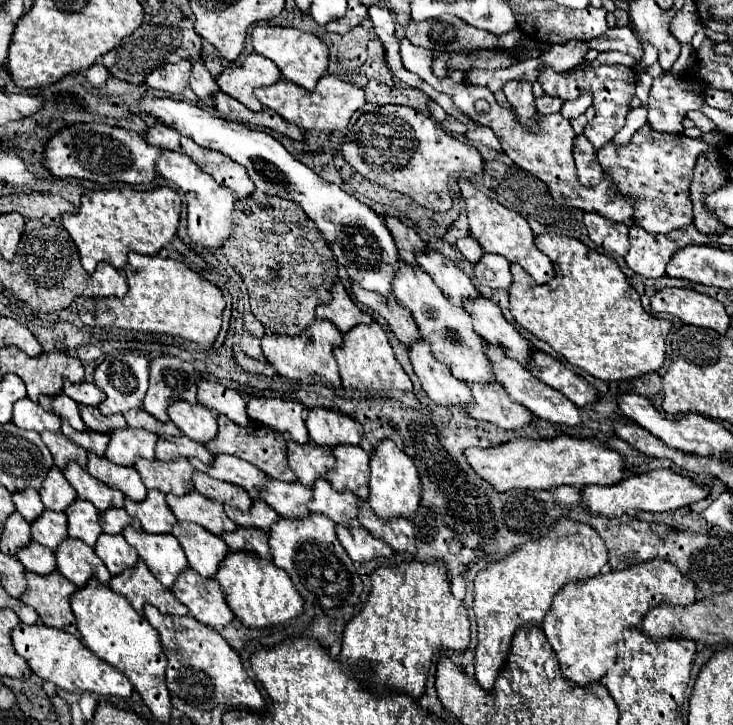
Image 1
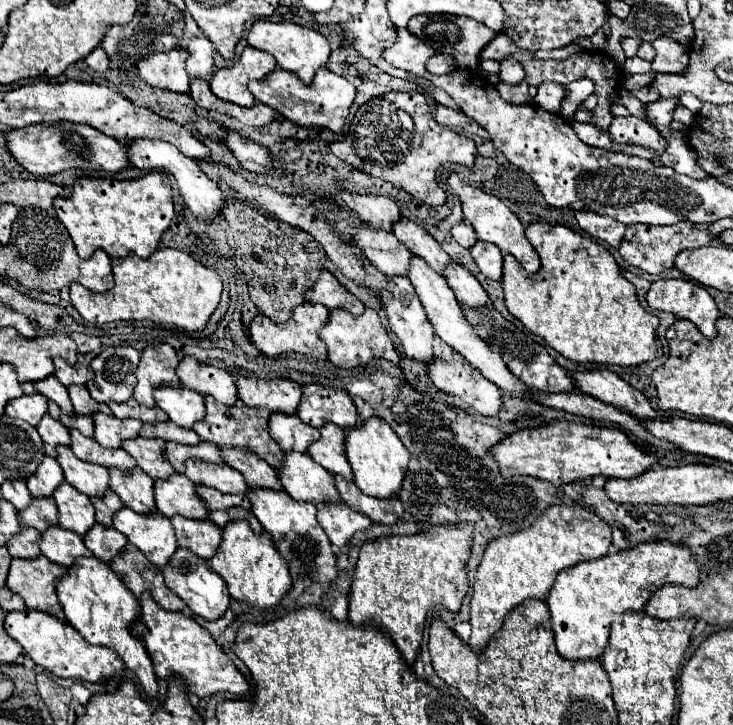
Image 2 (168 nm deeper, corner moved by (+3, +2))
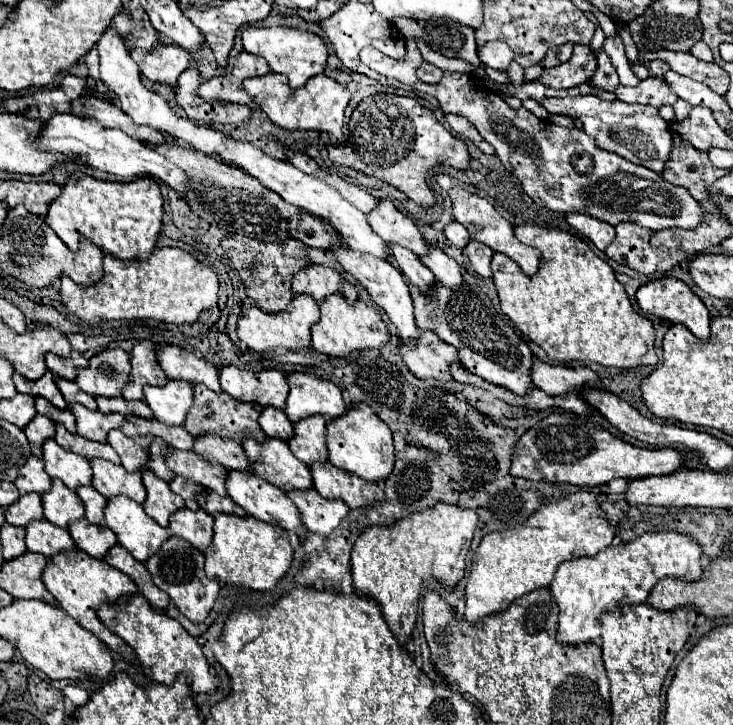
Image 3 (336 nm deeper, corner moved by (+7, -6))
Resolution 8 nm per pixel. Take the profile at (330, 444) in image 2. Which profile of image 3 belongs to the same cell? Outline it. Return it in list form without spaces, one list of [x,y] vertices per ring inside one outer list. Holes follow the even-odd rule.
[[[309,415],[309,417],[301,419],[301,423],[295,425],[295,433],[287,443],[289,443],[291,453],[299,461],[303,461],[307,465],[327,461],[325,425],[327,425],[327,421],[317,415],[313,415],[313,417]]]

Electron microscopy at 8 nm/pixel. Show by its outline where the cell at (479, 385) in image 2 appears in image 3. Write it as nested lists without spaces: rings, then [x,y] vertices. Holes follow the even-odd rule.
[[[419,331],[417,343],[411,347],[409,343],[399,343],[399,353],[407,363],[409,371],[419,379],[439,379],[449,383],[453,377],[449,375],[449,363],[457,363],[457,349],[445,341],[441,341],[433,331]]]

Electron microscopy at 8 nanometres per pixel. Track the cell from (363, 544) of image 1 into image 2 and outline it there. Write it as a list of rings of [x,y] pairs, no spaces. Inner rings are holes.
[[[323,503],[317,505],[317,519],[335,547],[347,547],[359,531],[371,529],[371,519],[351,511],[345,503]]]

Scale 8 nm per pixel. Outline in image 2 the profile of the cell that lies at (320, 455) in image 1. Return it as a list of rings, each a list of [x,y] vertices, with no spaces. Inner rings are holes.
[[[273,413],[269,419],[269,433],[281,445],[283,453],[305,453],[309,449],[309,443],[317,441],[319,429],[301,423],[301,419],[297,419],[295,415]]]

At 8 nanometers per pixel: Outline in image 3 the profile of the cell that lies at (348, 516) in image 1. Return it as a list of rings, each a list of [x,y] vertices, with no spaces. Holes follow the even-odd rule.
[[[245,437],[241,441],[241,447],[249,457],[249,467],[253,467],[253,473],[273,483],[281,491],[287,493],[291,489],[313,487],[309,467],[297,461],[285,441],[269,437],[265,441],[255,441],[253,437]]]

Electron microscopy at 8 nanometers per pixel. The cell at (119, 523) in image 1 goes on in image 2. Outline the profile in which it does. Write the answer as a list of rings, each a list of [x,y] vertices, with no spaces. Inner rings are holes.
[[[107,491],[103,499],[91,499],[91,503],[95,507],[95,521],[103,527],[111,527],[113,515],[117,513],[117,509],[123,507],[121,499],[117,499],[117,495],[113,491]]]

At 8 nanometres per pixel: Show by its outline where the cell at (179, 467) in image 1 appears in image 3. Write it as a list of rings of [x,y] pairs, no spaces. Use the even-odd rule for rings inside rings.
[[[113,429],[107,435],[107,443],[119,453],[121,457],[121,465],[127,471],[143,471],[145,469],[145,461],[147,461],[147,453],[149,453],[149,443],[153,441],[153,437],[143,435],[143,437],[127,437],[123,431]]]

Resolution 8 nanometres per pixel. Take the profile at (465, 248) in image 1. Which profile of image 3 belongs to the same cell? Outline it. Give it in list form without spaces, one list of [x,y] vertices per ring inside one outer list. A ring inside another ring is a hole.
[[[451,221],[451,223],[443,229],[443,233],[445,233],[445,237],[449,239],[449,243],[455,245],[455,247],[459,247],[459,249],[463,249],[463,247],[469,243],[469,239],[471,239],[469,231],[467,231],[461,223],[457,223],[457,221]]]

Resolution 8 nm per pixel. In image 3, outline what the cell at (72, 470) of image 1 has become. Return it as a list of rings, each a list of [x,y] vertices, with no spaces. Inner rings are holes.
[[[55,439],[43,443],[43,465],[49,477],[61,479],[71,491],[81,485],[91,485],[91,465],[85,457],[65,451]]]

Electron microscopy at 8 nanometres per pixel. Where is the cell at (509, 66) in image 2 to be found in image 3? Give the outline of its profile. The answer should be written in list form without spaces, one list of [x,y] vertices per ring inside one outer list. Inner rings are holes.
[[[501,41],[481,45],[477,49],[477,55],[487,67],[493,67],[499,71],[505,71],[505,67],[513,61],[513,51],[509,49],[507,43],[501,43]]]

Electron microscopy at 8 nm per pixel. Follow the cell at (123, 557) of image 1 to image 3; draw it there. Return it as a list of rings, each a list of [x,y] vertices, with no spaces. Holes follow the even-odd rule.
[[[77,519],[77,521],[69,523],[67,531],[73,537],[75,545],[95,559],[103,559],[105,553],[113,545],[117,545],[117,537],[113,535],[113,531],[109,527],[93,525],[87,519]]]

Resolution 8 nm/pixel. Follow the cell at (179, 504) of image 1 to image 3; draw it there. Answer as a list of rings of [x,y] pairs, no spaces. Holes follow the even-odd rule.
[[[149,469],[143,473],[143,483],[147,489],[147,499],[143,501],[145,513],[161,527],[167,527],[169,515],[179,509],[179,497],[169,489],[169,483],[155,477]]]

